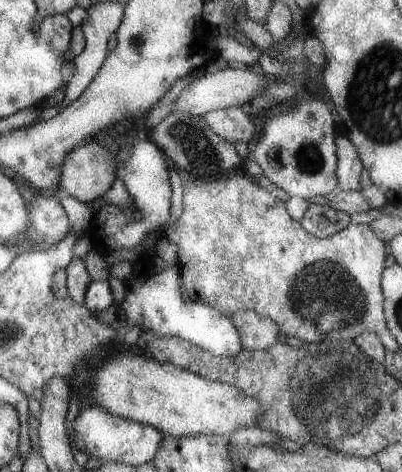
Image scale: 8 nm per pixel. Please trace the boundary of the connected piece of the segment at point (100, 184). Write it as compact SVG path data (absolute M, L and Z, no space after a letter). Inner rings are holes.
M94 138L67 154L62 165L60 187L67 195L88 204L102 198L115 178L116 167L108 149Z

